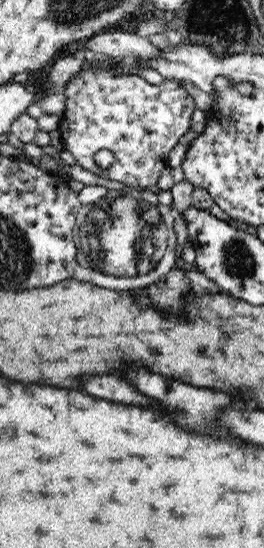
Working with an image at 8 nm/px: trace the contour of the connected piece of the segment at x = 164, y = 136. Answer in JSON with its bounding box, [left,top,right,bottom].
[57,57,197,190]

